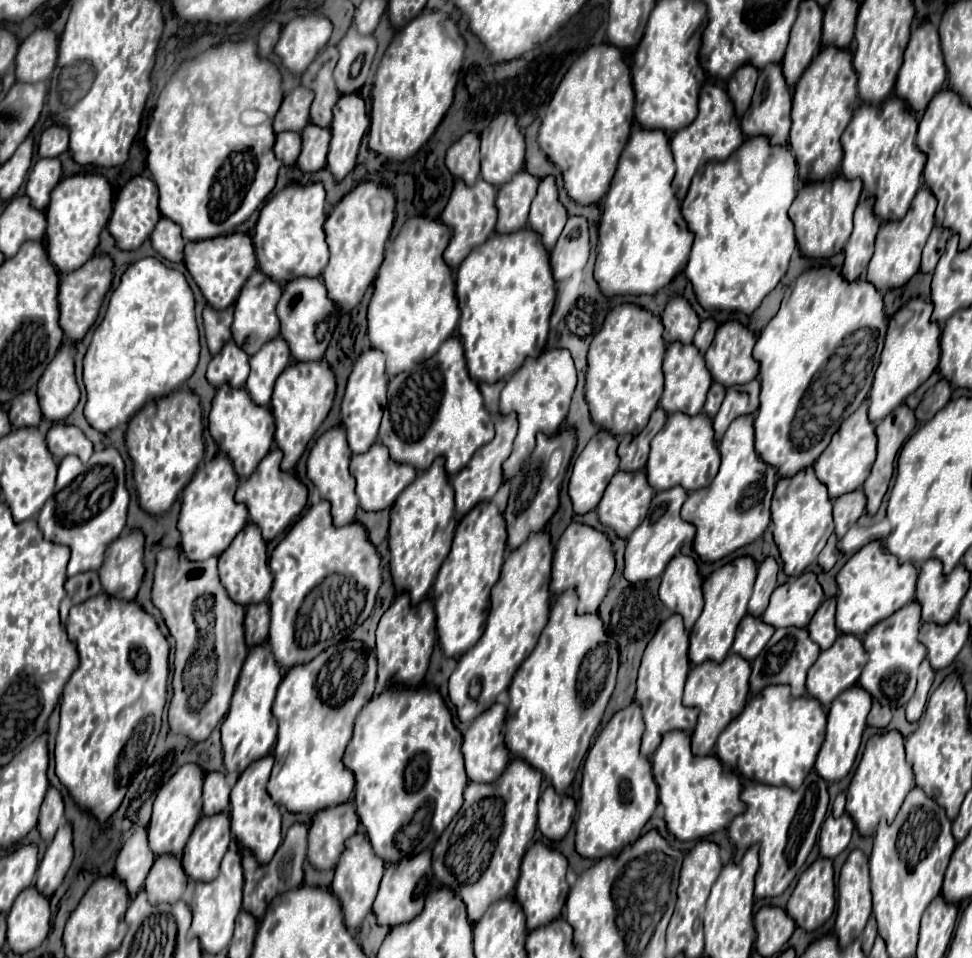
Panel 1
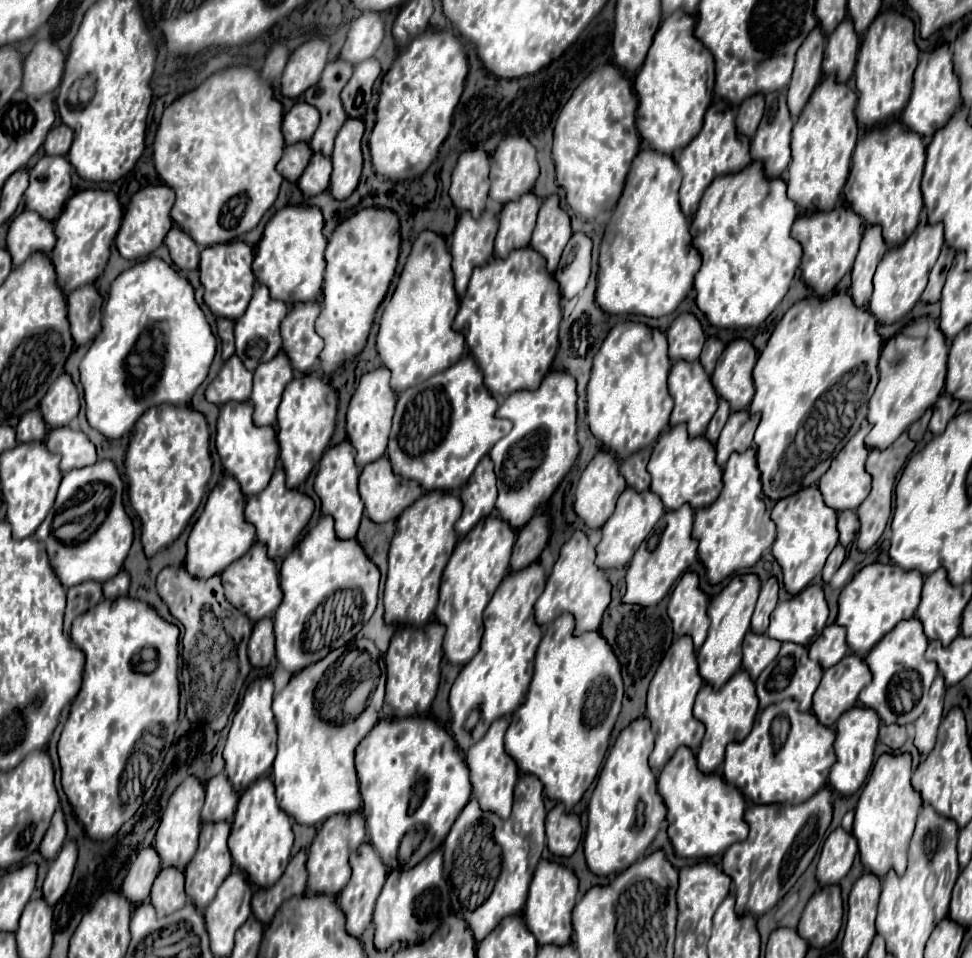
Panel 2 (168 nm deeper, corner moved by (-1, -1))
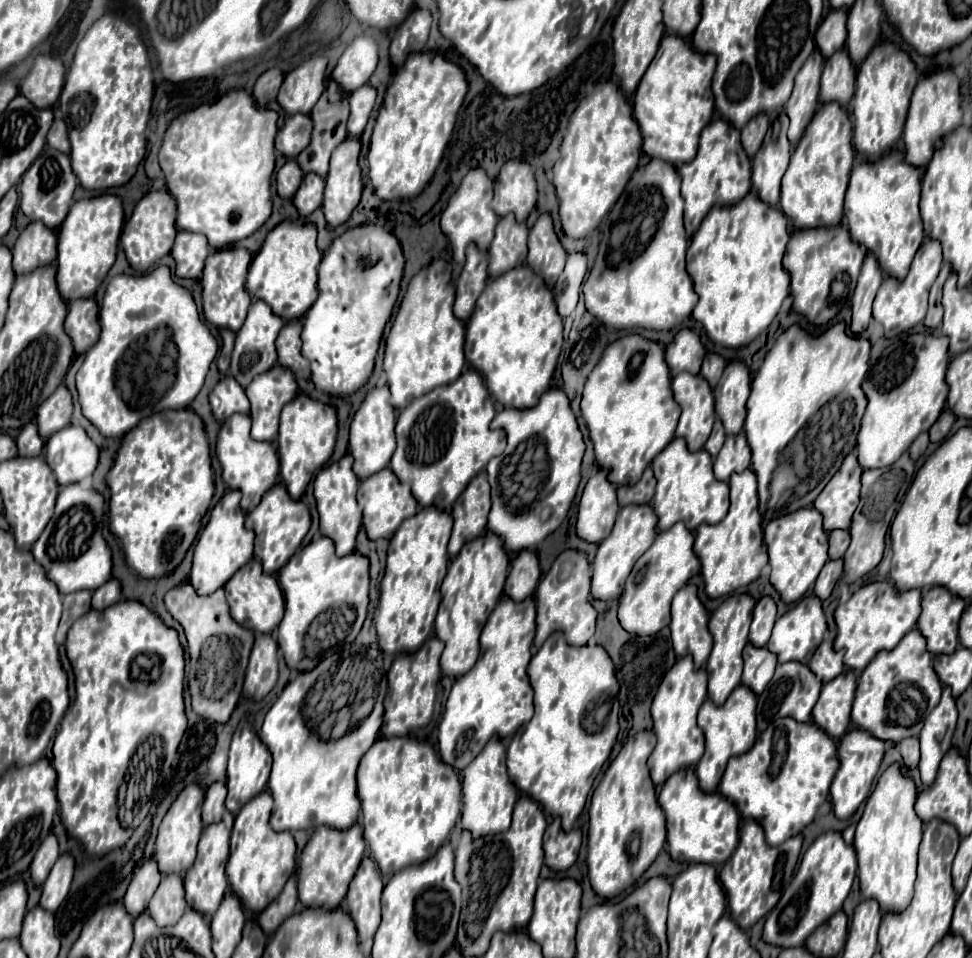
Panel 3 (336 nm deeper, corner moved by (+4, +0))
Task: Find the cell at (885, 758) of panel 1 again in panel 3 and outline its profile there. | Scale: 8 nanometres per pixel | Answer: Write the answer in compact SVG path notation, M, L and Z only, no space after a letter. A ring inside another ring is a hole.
M898 763L886 767L872 789L864 813L856 825L854 849L858 857L858 877L864 899L876 899L882 911L906 909L916 879L918 845L922 839L922 821L914 813L916 785L902 773Z

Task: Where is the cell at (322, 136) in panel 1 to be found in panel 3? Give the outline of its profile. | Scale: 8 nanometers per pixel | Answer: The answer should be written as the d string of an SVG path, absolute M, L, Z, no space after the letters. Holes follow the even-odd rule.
M306 173L302 177L302 185L294 195L294 205L302 217L308 217L316 207L322 205L324 179L316 173Z

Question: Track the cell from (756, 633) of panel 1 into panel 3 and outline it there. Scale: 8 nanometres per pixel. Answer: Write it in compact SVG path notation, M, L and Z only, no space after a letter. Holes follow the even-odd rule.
M748 643L744 647L744 673L742 673L742 685L748 685L754 693L762 693L772 679L774 667L776 667L776 655L768 651L766 647L754 647Z

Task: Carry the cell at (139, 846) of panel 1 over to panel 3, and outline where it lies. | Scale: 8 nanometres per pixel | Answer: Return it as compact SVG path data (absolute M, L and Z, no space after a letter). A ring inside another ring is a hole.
M148 859L146 863L142 863L136 869L136 873L132 875L132 881L126 889L126 895L124 895L124 907L132 917L138 917L140 913L144 913L160 879L162 879L162 873L154 859Z

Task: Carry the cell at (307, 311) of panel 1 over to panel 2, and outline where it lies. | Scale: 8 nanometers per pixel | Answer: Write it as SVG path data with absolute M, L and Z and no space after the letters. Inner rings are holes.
M319 302L297 304L281 322L283 352L297 372L311 370L319 358L319 352L323 350L323 338L315 330L319 312Z

